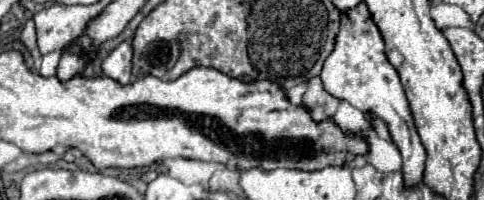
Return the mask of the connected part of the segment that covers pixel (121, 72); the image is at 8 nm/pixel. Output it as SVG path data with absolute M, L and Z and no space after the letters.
M123 42L119 44L109 56L103 60L103 74L113 78L119 84L129 84L133 80L131 76L131 44Z

